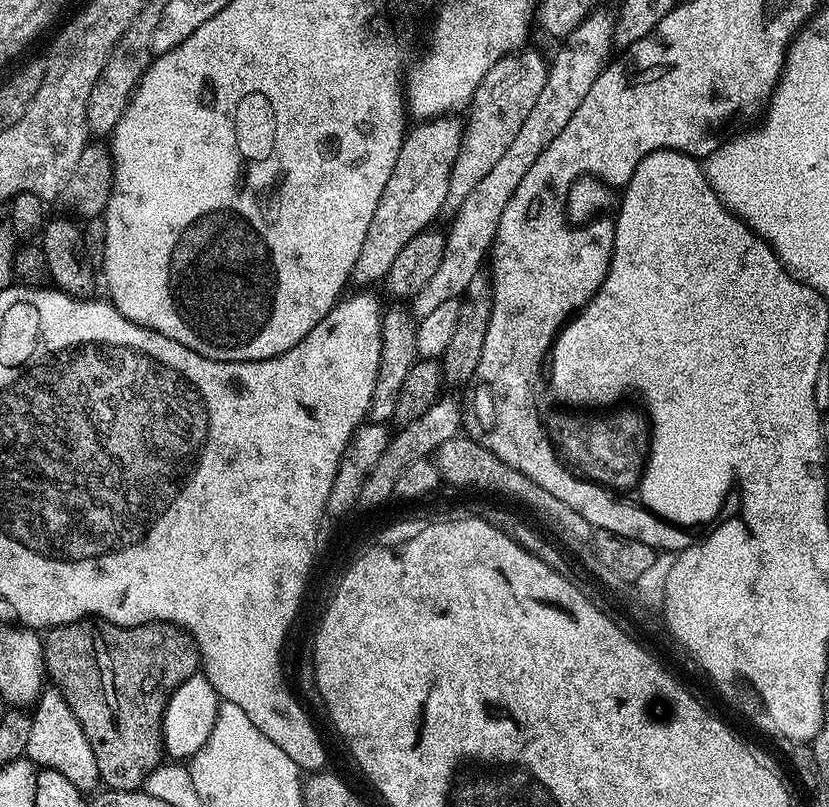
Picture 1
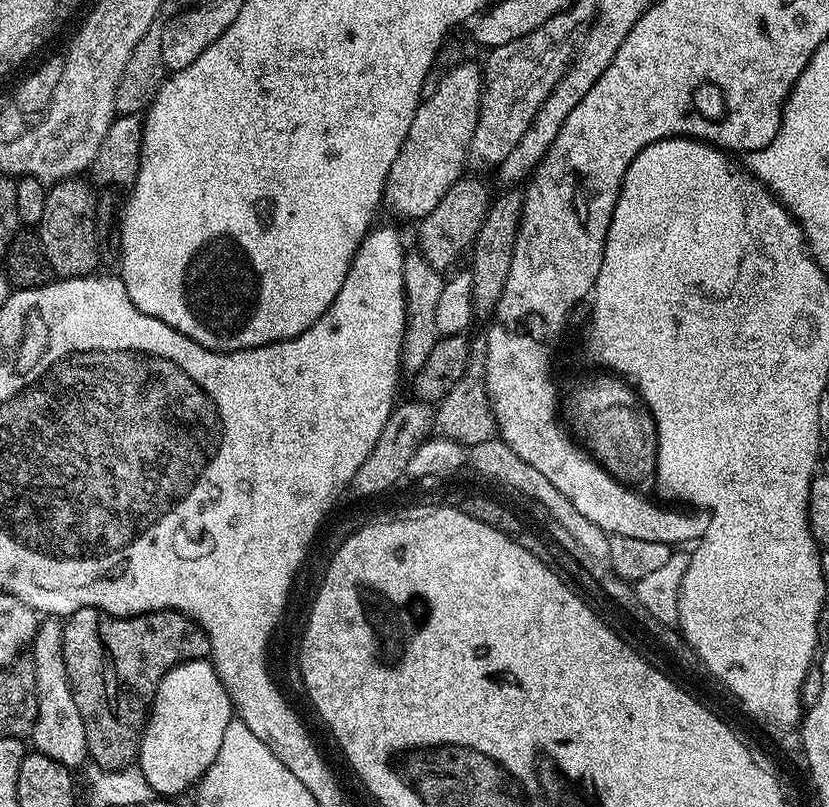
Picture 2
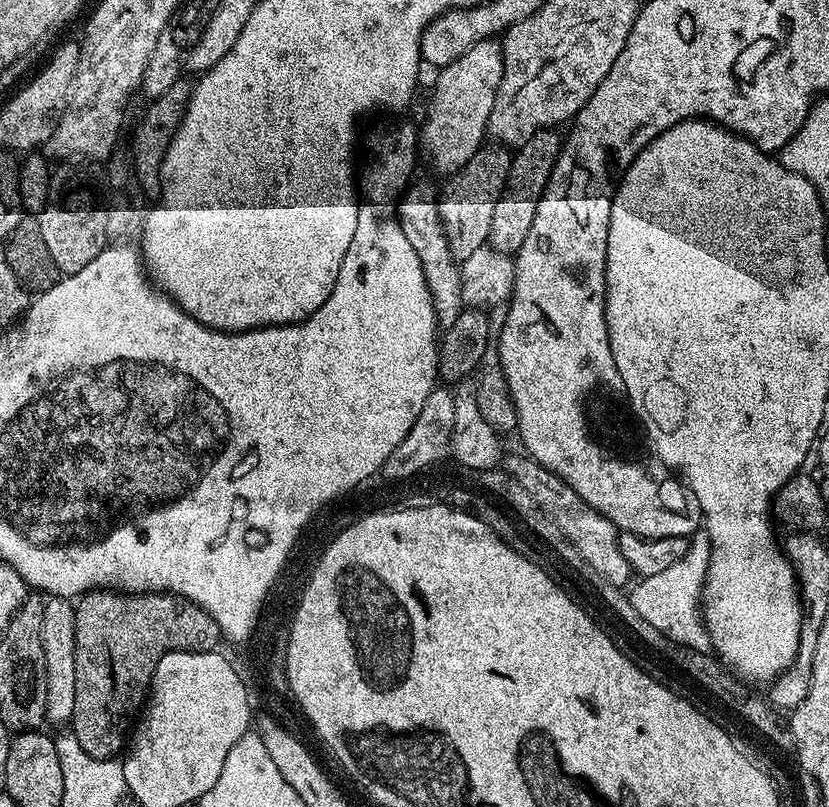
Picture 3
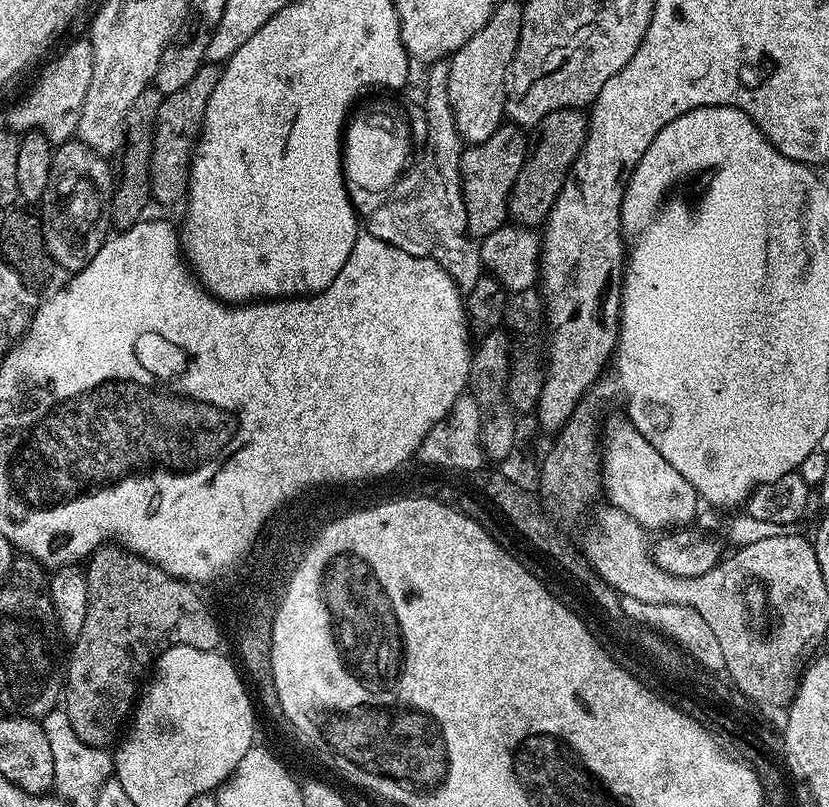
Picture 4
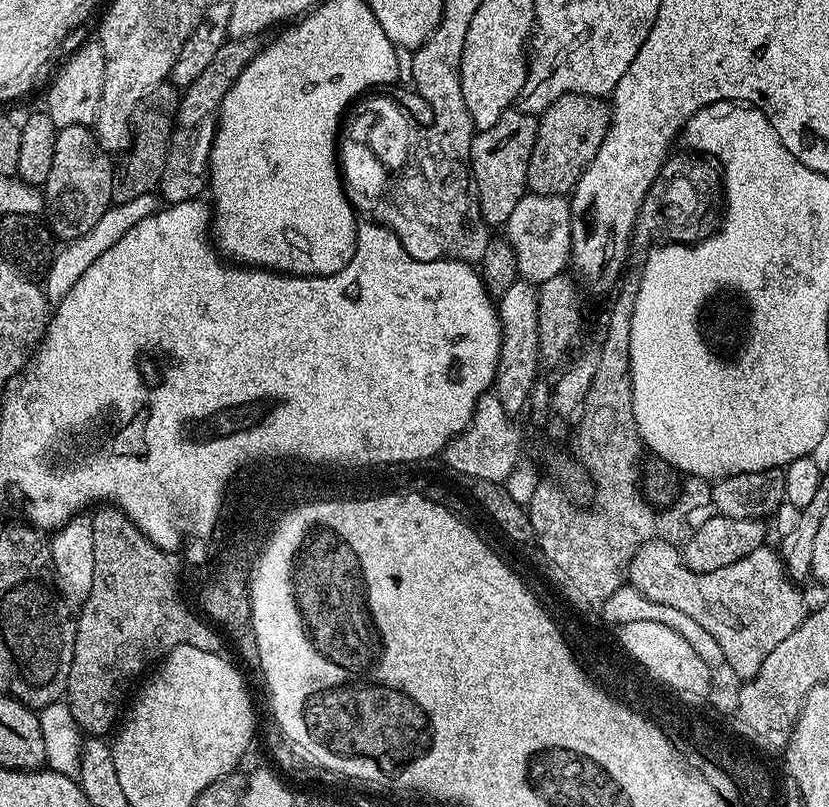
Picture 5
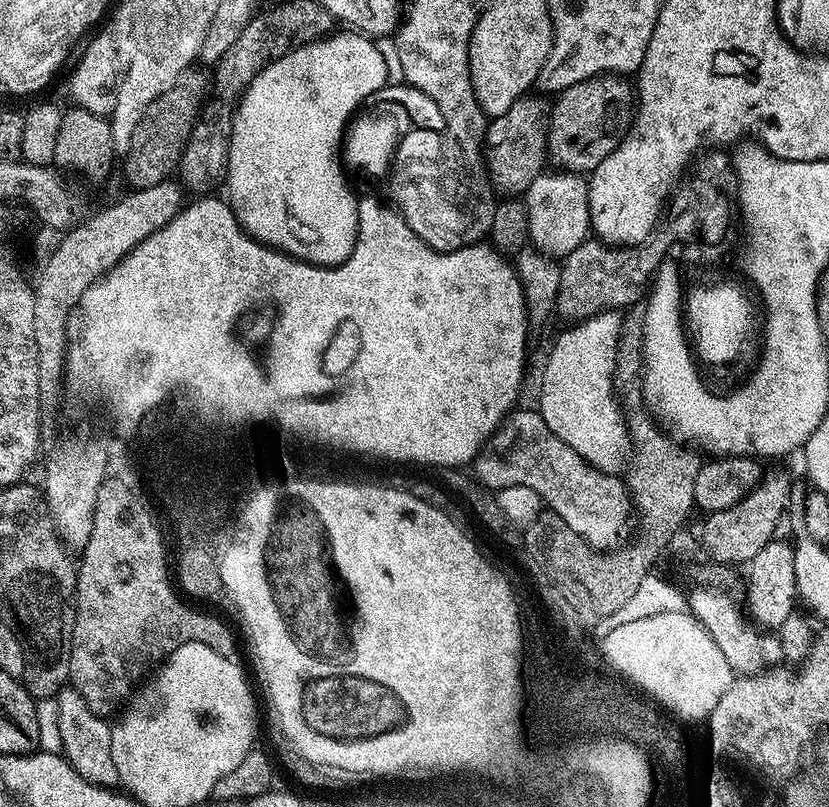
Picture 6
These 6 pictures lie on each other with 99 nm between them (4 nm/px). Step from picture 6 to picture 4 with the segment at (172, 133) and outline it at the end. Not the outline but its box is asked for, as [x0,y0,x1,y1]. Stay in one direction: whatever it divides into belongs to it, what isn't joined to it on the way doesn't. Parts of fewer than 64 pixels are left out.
[112,86,164,231]

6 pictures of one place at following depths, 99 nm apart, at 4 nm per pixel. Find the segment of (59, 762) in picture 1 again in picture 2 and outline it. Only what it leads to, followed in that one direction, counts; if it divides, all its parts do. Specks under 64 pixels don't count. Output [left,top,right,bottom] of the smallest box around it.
[30,619,89,770]

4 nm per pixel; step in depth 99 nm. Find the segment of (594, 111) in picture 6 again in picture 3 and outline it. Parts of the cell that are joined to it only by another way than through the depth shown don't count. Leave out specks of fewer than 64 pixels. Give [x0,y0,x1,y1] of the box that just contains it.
[488,130,562,254]

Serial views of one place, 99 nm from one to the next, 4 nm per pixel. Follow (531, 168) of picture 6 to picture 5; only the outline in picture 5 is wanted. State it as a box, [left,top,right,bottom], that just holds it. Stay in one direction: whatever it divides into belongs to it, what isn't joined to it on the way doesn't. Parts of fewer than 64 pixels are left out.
[468,106,537,226]

